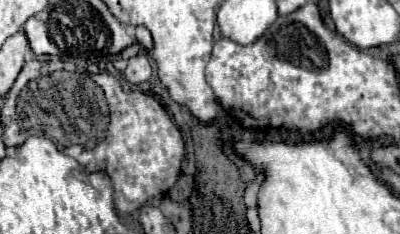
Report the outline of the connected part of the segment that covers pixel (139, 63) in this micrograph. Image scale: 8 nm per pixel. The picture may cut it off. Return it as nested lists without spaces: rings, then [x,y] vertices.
[[[137,55],[131,57],[127,61],[127,69],[125,69],[125,79],[133,85],[139,85],[143,81],[147,81],[151,77],[151,63],[145,55]]]

